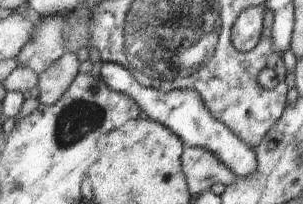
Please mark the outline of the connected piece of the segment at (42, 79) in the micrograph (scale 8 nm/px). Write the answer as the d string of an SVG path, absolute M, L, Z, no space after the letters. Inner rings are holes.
M69 51L50 68L38 76L41 96L39 101L45 105L57 104L79 74L80 62L75 53Z

